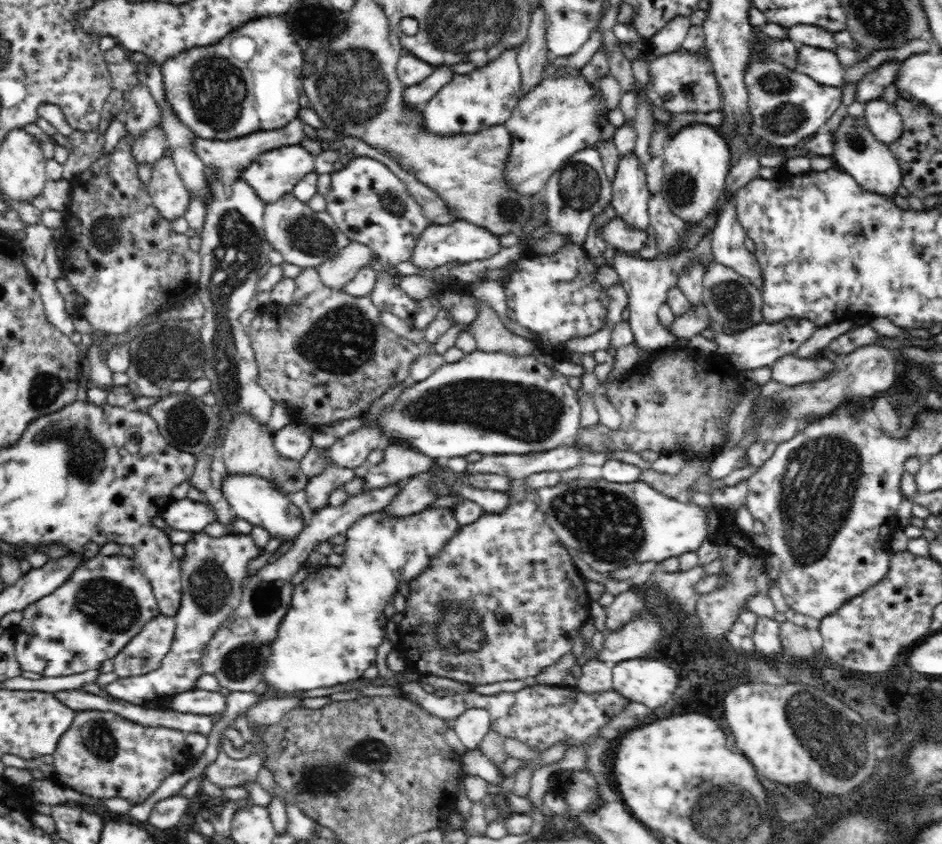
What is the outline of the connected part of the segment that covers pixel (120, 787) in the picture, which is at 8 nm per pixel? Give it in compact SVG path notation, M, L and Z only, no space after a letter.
M87 710L87 711L76 711L74 720L70 725L70 728L62 734L60 740L58 741L57 747L53 752L53 765L54 765L54 779L61 784L67 785L71 789L78 791L84 795L88 795L90 797L94 797L97 799L111 799L112 797L118 797L121 799L126 799L126 801L130 801L133 805L138 805L146 801L148 796L152 794L159 786L160 783L169 775L174 774L174 772L182 772L182 770L186 770L191 765L191 756L190 756L190 746L186 744L187 733L184 731L179 731L172 728L164 728L162 726L154 727L154 726L142 726L141 724L136 724L131 720L126 720L121 716L110 712L109 710L106 712L102 712L99 710Z

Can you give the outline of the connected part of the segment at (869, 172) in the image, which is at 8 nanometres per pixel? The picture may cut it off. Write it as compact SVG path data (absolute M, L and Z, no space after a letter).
M846 112L833 135L835 141L831 156L836 167L852 176L864 190L894 198L896 188L901 185L903 179L901 167L890 147L878 141L876 135L871 132L865 115L854 117Z

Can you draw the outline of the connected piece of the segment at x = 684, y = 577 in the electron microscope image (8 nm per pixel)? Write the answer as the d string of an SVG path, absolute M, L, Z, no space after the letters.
M694 566L690 570L667 573L655 571L650 577L649 584L658 586L666 597L675 598L680 605L680 613L695 614L695 607L702 595L696 591L696 584L704 578L704 566Z

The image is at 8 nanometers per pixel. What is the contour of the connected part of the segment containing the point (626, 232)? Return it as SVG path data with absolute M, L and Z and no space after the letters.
M617 217L600 227L597 234L608 246L625 252L640 250L648 240L646 231L634 229Z

